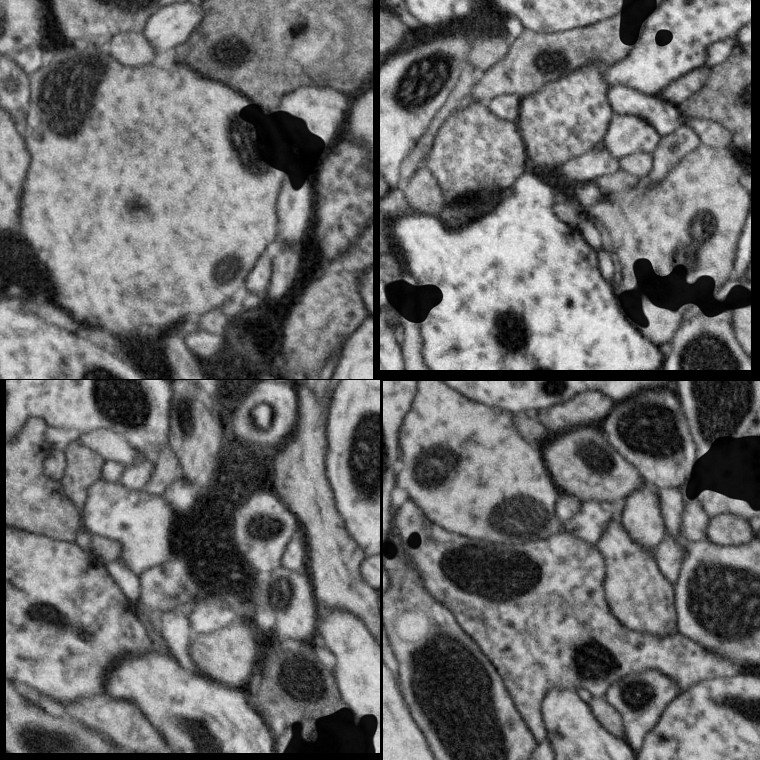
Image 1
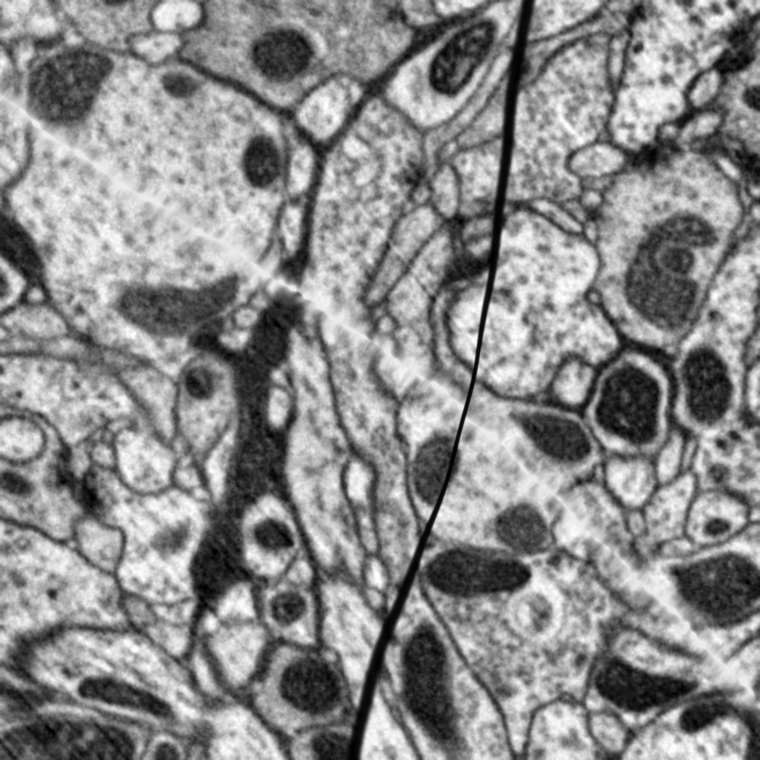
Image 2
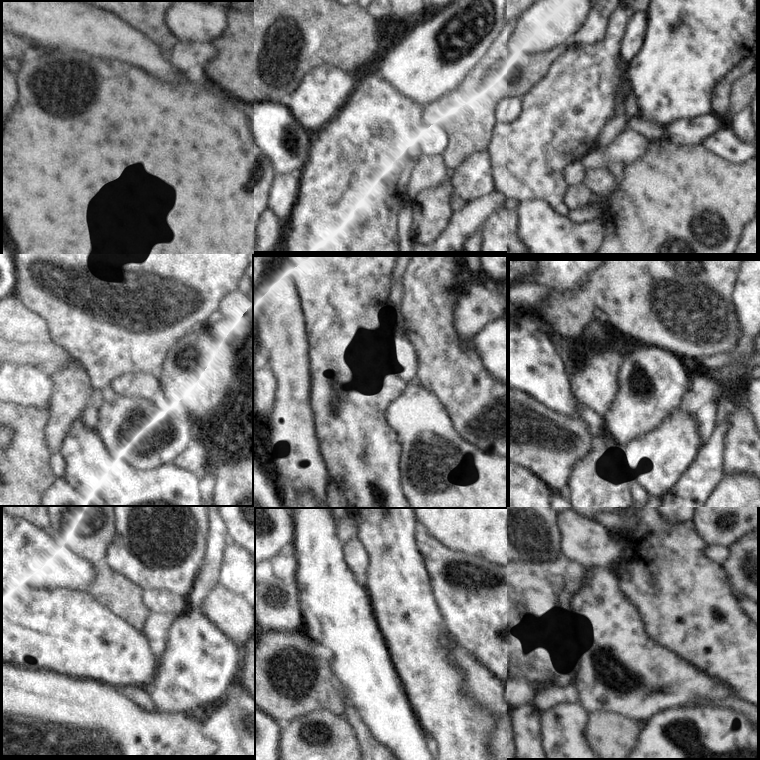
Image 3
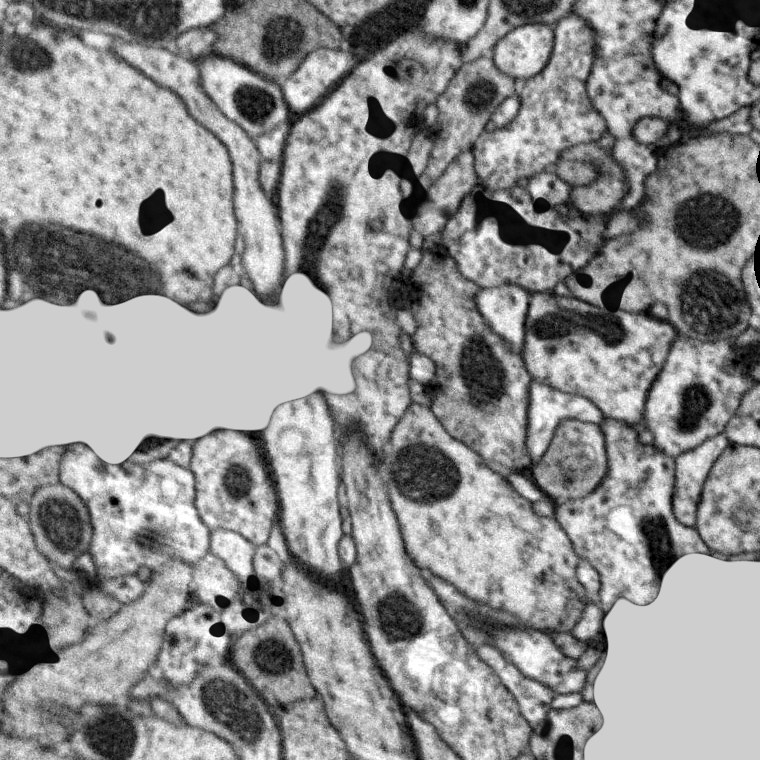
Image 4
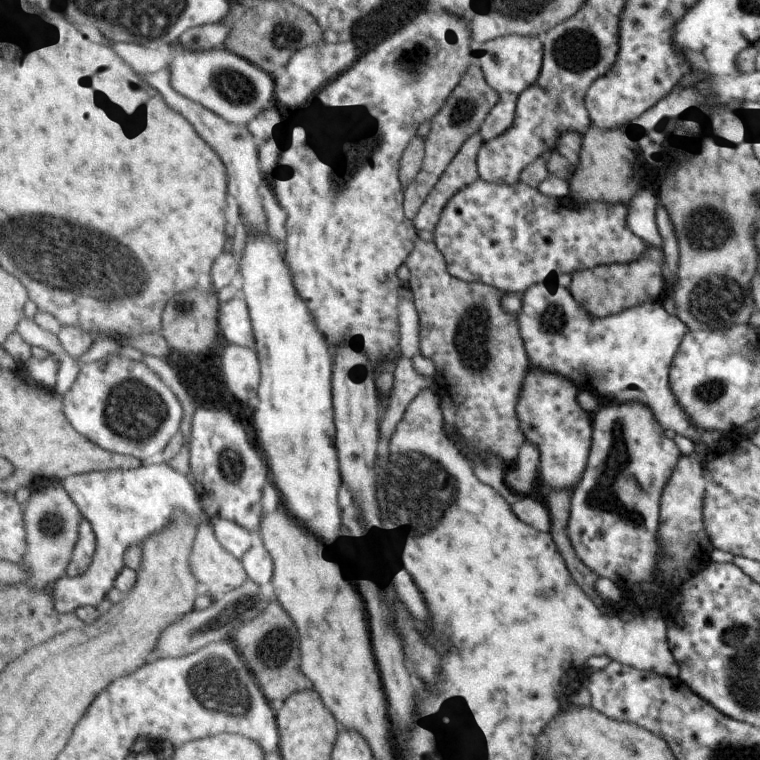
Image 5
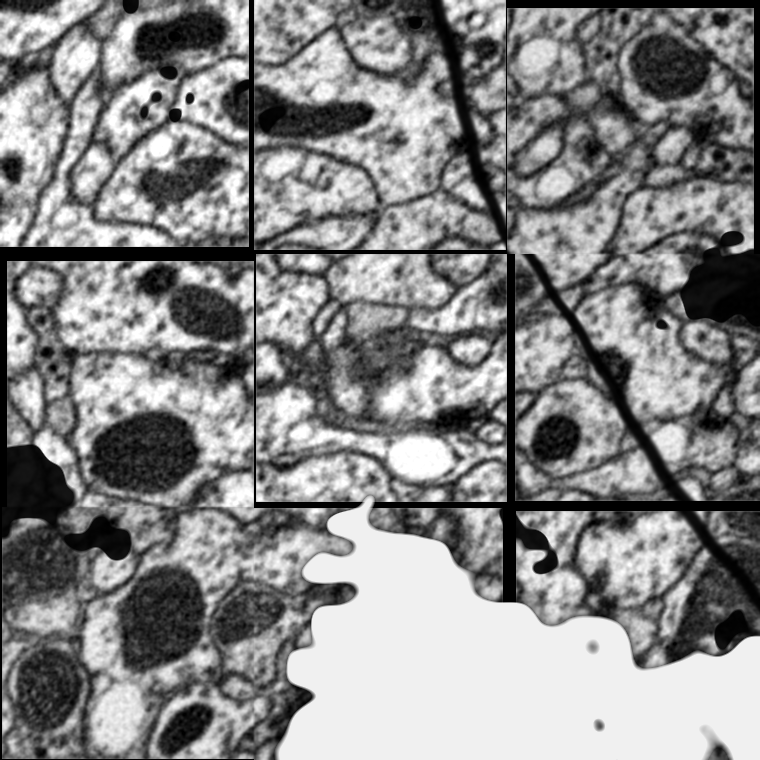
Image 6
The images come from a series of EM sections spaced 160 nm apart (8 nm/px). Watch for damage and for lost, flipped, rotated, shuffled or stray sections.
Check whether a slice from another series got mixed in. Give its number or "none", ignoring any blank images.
6

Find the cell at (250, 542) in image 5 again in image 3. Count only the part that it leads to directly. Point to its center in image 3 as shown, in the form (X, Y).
(240, 570)

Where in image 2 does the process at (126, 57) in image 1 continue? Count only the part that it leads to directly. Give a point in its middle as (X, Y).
(155, 48)

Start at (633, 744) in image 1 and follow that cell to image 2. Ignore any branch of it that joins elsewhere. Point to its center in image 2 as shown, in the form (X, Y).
(637, 678)

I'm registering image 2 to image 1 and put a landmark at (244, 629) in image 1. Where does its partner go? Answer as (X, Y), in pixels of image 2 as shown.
(252, 641)

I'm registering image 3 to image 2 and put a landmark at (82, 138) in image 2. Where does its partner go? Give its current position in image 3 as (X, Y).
(84, 144)

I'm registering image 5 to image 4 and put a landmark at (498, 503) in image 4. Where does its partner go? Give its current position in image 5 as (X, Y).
(498, 503)

